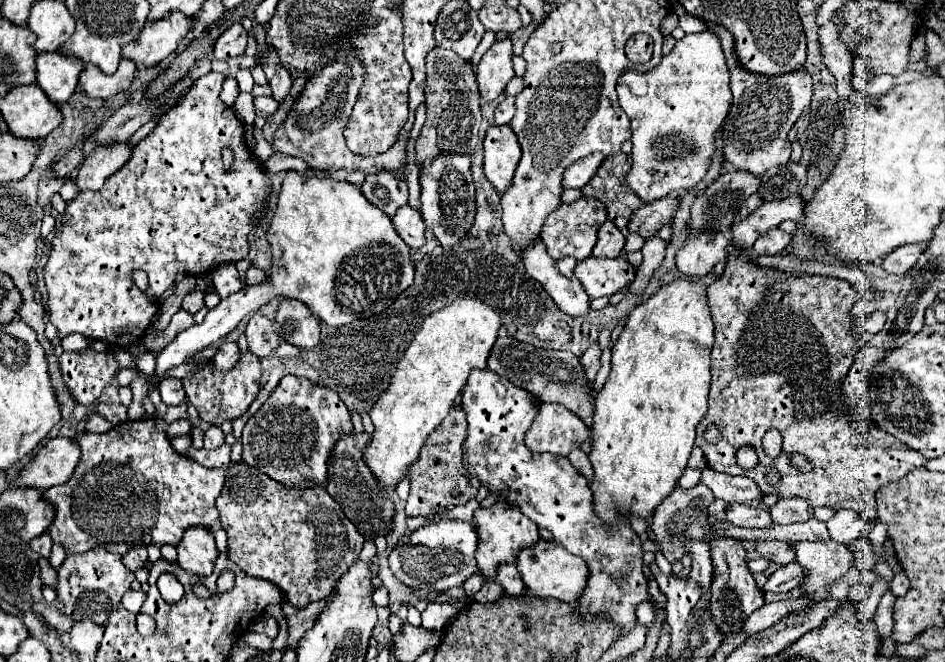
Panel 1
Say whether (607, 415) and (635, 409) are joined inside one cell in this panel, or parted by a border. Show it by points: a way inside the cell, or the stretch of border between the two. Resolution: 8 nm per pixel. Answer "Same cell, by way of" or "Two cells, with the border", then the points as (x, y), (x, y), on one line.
Same cell, by way of (621, 411)

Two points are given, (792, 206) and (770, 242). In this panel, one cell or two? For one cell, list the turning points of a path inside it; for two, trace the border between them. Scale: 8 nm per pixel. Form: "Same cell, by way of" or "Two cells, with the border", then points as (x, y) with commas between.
Two cells, with the border (750, 252), (755, 241), (761, 235), (779, 226)

